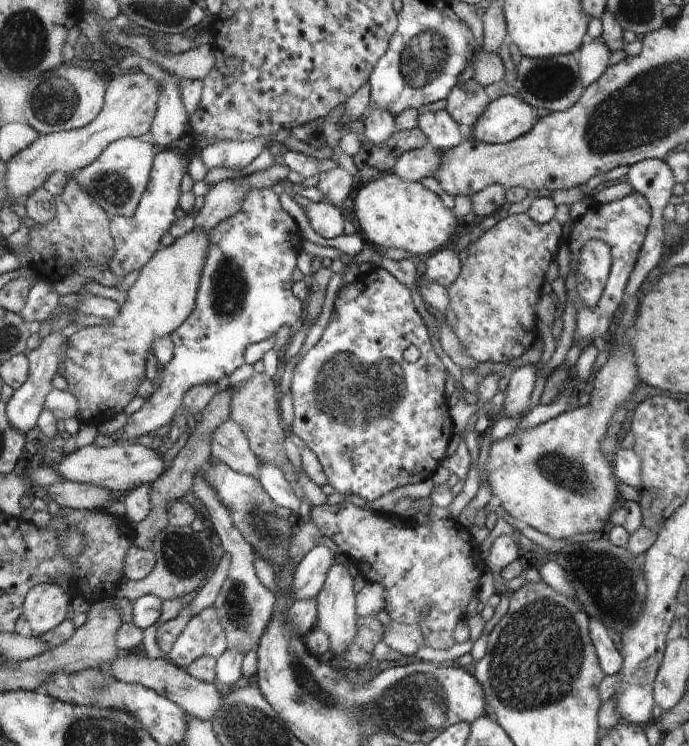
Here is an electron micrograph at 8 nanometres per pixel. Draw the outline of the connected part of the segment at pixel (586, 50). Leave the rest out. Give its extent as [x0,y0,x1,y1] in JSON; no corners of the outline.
[580,37,612,88]

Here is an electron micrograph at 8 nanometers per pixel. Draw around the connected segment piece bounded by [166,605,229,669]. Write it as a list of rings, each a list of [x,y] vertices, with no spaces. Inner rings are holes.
[[[210,605],[190,619],[166,658],[185,669],[201,656],[220,658],[228,647],[225,629],[214,605]]]

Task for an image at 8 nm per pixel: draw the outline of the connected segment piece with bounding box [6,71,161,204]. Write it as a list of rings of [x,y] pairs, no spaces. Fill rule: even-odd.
[[[142,71],[122,72],[113,77],[108,91],[105,92],[105,108],[92,123],[77,129],[41,135],[32,146],[8,162],[6,204],[13,204],[12,198],[20,202],[28,200],[37,188],[44,187],[49,178],[58,171],[73,176],[98,159],[110,143],[122,137],[147,138],[152,130],[153,119],[156,118],[160,95],[161,84]]]

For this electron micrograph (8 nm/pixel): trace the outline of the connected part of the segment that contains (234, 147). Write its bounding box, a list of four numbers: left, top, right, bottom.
[199,138,270,170]

